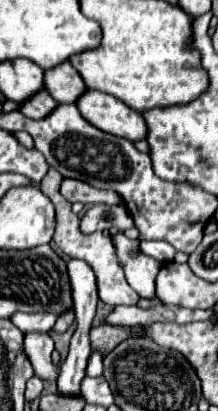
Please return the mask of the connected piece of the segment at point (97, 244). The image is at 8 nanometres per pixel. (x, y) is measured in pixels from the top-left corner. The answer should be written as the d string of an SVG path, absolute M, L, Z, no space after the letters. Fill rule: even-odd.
M49 169L47 175L41 179L39 187L41 191L53 201L55 205L55 211L57 211L57 229L55 229L55 235L53 235L53 241L55 245L69 257L77 257L77 259L83 259L87 261L93 271L95 271L95 277L97 277L97 289L99 289L99 299L107 305L137 305L139 301L139 295L129 287L129 283L125 281L125 275L123 275L123 269L119 267L117 259L115 259L115 249L113 249L113 243L111 243L111 235L107 233L91 233L91 235L85 235L81 233L79 229L79 217L71 211L71 203L59 193L59 185L61 185L61 173L57 169Z

